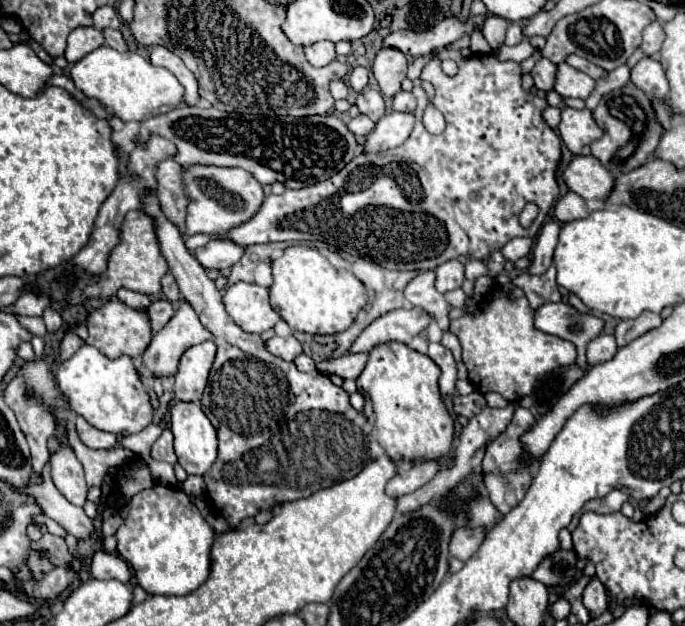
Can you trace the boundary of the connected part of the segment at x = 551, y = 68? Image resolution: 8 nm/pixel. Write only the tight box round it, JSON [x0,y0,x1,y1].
[532,58,556,92]

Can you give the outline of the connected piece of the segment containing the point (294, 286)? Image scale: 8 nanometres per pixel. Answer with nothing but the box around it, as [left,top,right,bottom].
[270,246,366,334]

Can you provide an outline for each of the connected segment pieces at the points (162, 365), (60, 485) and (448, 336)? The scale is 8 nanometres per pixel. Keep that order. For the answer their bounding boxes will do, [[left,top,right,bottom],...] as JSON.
[[142,302,210,378],[50,446,88,506],[441,331,462,362]]

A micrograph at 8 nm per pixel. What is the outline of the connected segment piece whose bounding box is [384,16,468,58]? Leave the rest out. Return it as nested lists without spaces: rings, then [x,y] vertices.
[[[456,16],[444,18],[432,30],[412,32],[412,30],[398,30],[384,38],[386,46],[400,48],[406,56],[428,56],[432,50],[440,50],[462,36],[468,34],[468,22],[462,22]]]

